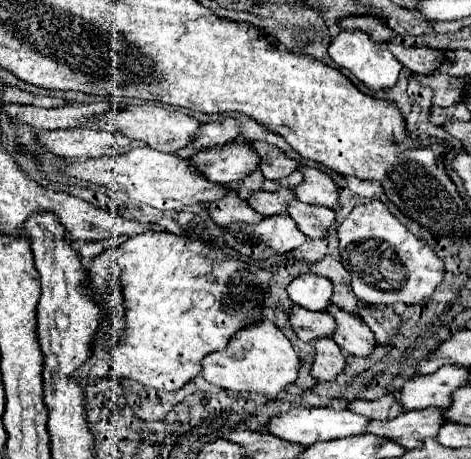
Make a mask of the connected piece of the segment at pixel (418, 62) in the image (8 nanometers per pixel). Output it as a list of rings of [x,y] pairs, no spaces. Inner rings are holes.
[[[389,42],[387,48],[413,74],[425,74],[425,76],[433,74],[435,70],[439,70],[439,66],[443,62],[447,62],[445,52],[435,50],[435,48],[405,48],[405,46],[395,44],[395,42]]]

